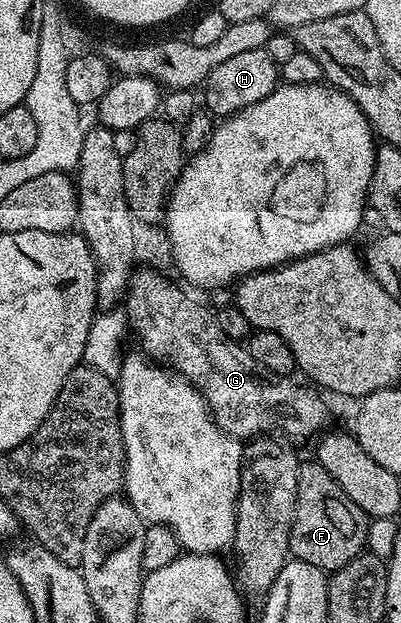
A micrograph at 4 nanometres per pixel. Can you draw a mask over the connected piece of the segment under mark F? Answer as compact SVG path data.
M316 462L299 463L298 497L294 521L290 527L290 556L308 562L321 572L333 574L340 571L352 558L362 555L367 547L366 535L371 521L366 512L340 490L336 478Z

